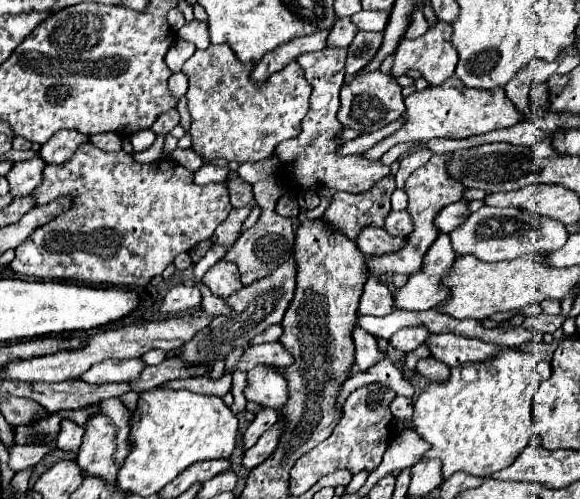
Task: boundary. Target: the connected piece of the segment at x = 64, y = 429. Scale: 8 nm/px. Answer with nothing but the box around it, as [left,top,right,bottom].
[57,419,85,453]

